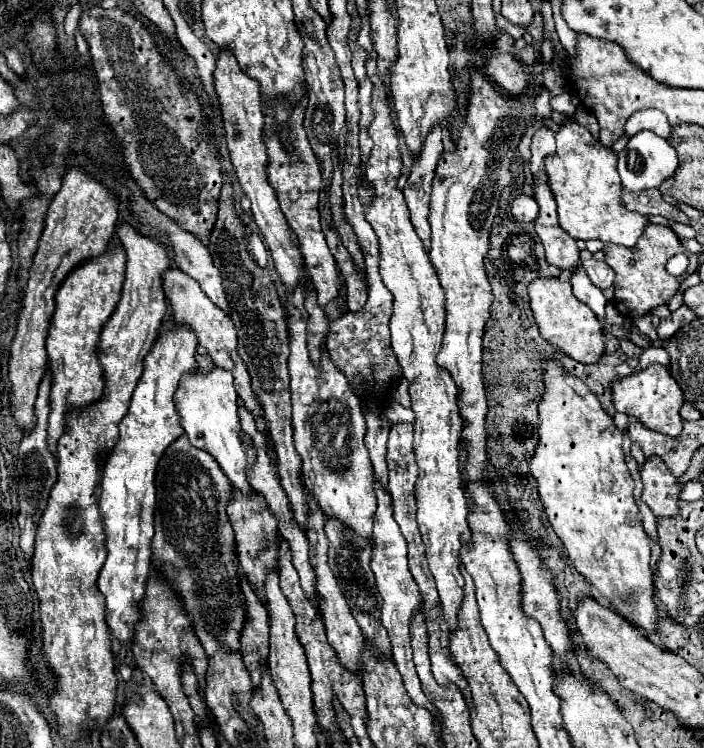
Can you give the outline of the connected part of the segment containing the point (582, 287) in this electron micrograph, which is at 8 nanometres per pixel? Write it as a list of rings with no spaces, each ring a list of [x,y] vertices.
[[[580,265],[574,269],[570,283],[572,283],[574,295],[594,311],[594,315],[596,315],[598,321],[602,323],[602,331],[608,333],[608,323],[606,323],[606,315],[604,315],[606,297],[602,295],[602,291],[596,289],[596,285],[592,285],[590,277],[584,273],[584,269],[582,269]]]

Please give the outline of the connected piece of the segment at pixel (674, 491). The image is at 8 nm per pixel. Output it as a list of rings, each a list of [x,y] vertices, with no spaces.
[[[646,457],[640,475],[644,483],[642,501],[652,509],[656,519],[678,517],[678,503],[684,485],[668,473],[664,461],[660,461],[660,457]]]

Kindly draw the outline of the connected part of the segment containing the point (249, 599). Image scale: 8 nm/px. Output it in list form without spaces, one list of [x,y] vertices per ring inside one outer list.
[[[242,579],[242,591],[246,595],[246,605],[248,605],[248,621],[244,625],[244,633],[240,637],[242,641],[242,661],[246,665],[246,669],[252,675],[254,685],[258,687],[258,683],[262,681],[262,667],[266,667],[268,663],[268,613],[264,603],[252,593],[252,589],[248,587],[246,579]]]

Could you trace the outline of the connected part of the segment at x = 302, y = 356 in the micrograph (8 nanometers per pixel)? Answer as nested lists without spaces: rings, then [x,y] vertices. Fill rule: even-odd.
[[[298,287],[288,299],[290,311],[290,393],[292,393],[292,429],[294,447],[302,457],[304,487],[316,497],[326,517],[340,519],[348,529],[372,543],[372,517],[376,513],[374,495],[374,469],[364,445],[366,421],[362,403],[348,387],[346,377],[330,363],[328,351],[322,353],[320,371],[312,365],[306,349],[306,319],[304,289]]]

